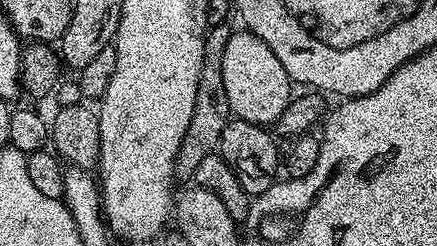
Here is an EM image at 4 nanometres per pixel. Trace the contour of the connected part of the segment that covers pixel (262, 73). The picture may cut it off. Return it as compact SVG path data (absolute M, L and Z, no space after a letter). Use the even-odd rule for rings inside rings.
M250 32L232 33L225 44L225 56L221 60L221 76L225 80L225 96L234 117L267 128L274 124L281 112L291 103L293 83L281 68L281 60L273 56L269 44Z

